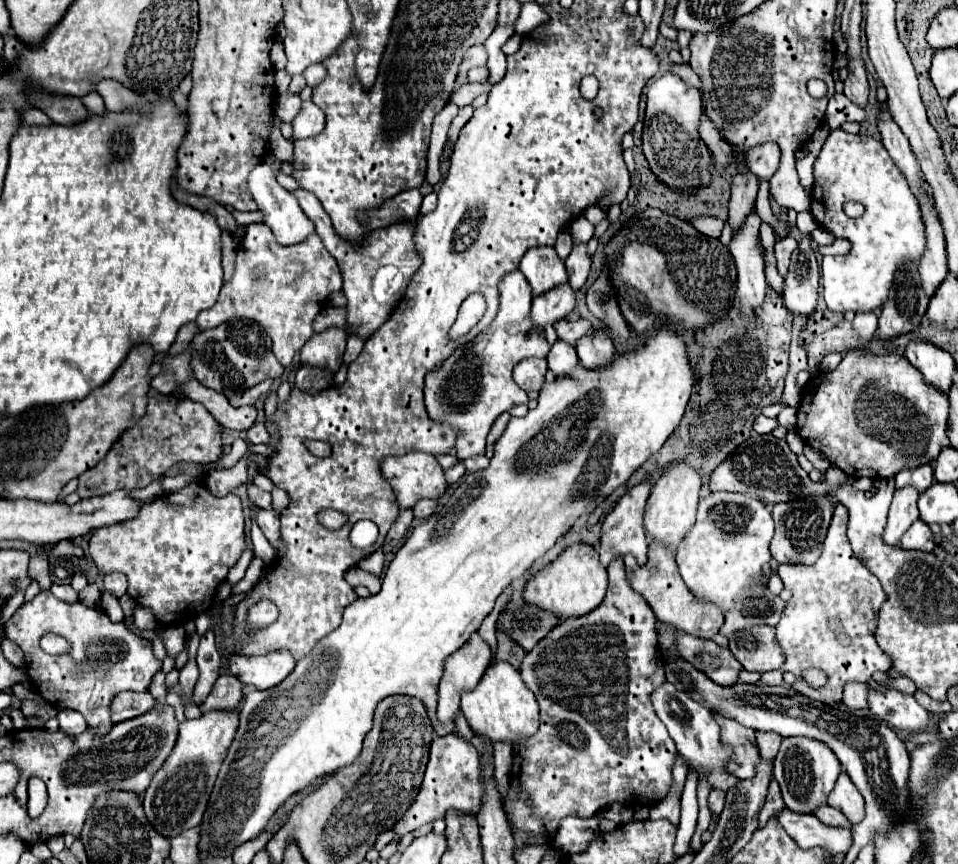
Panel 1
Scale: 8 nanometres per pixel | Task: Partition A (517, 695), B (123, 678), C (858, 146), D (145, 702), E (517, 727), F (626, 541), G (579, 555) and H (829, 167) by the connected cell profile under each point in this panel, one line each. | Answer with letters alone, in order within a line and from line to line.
A E
B
C H
D
F
G

